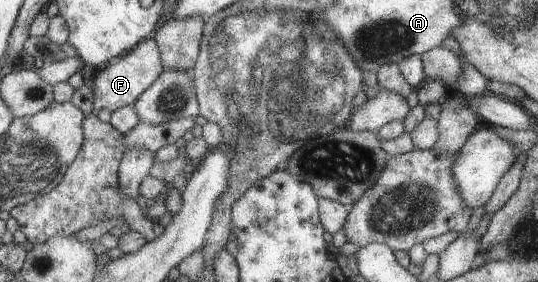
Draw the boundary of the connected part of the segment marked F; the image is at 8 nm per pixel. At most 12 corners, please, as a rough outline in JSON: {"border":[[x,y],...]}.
{"border":[[155,39],[96,75],[91,113],[132,106],[164,70]]}

